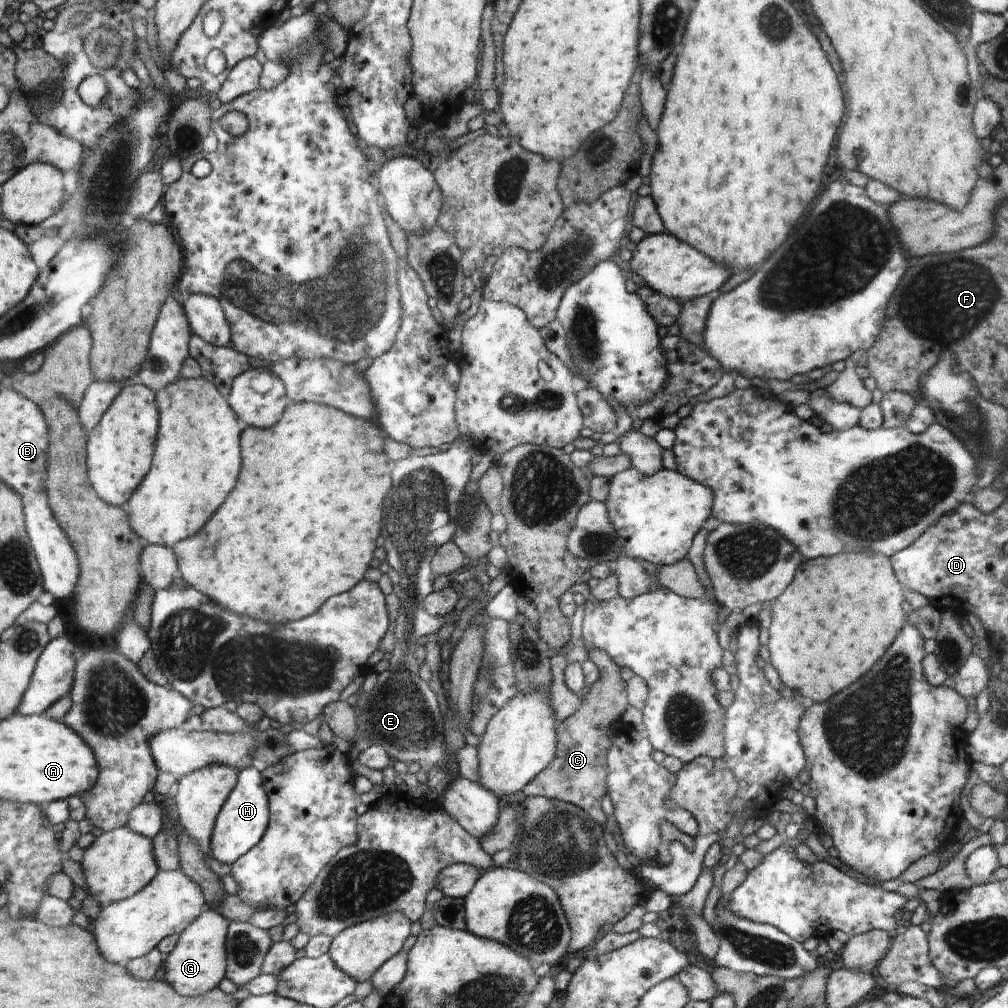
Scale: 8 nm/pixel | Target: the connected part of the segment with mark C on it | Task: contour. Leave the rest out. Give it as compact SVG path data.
M594 648L588 652L589 660L596 664L599 678L582 695L582 706L557 726L557 756L537 778L530 780L522 792L526 796L540 796L566 801L584 810L604 826L607 816L601 808L606 792L606 756L613 742L608 736L608 726L622 717L629 705L626 696L627 682L621 677L621 667L604 650Z

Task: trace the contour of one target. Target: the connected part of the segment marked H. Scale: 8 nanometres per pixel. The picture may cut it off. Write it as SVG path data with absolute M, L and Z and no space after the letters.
M253 764L239 770L236 786L216 818L211 835L210 855L222 864L232 865L249 852L264 836L270 820L268 796L263 788L259 766Z

